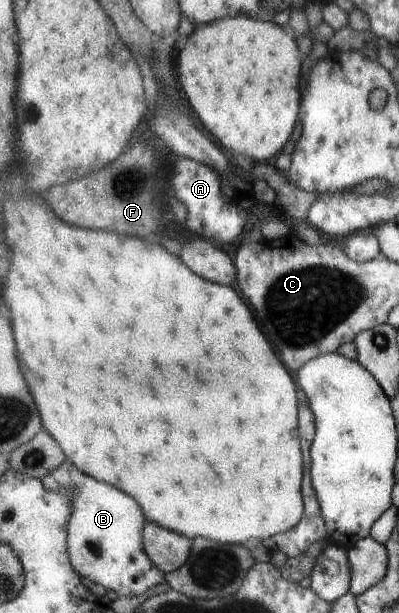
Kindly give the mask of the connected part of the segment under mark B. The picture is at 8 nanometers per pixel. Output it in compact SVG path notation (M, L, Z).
M71 460L64 462L62 466L48 474L42 483L49 490L66 490L73 495L71 498L73 514L68 528L69 554L73 568L84 581L99 583L106 589L114 590L117 595L124 595L124 597L142 595L142 593L150 591L152 587L166 581L165 573L148 557L147 551L144 549L143 531L147 525L147 516L142 513L140 505L130 495L84 473Z

